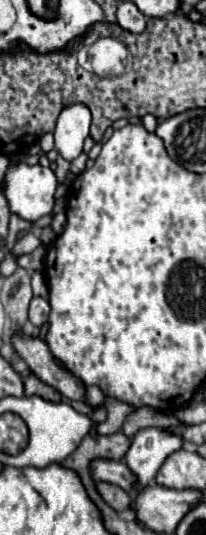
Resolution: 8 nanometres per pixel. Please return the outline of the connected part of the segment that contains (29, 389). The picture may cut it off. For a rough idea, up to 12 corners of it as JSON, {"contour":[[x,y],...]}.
{"contour":[[32,373],[24,379],[24,395],[38,395],[58,403],[62,397],[54,387]]}

